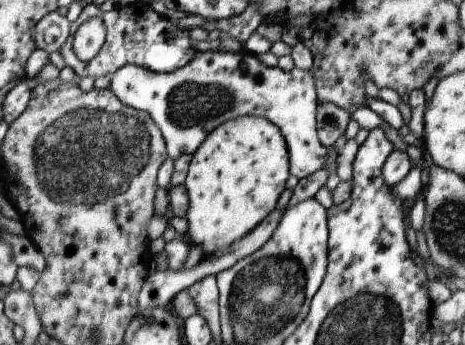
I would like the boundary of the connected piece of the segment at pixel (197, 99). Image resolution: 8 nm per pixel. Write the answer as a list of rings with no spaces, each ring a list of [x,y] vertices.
[[[207,50],[196,52],[186,65],[173,72],[156,73],[134,64],[126,64],[112,74],[108,89],[125,106],[140,110],[152,119],[160,130],[167,157],[170,159],[175,160],[182,154],[193,154],[206,136],[221,123],[250,116],[264,118],[279,129],[287,147],[289,175],[294,175],[299,180],[325,167],[329,149],[317,138],[315,109],[318,101],[311,67],[310,70],[301,70],[294,66],[289,71],[283,71],[277,66],[262,64],[255,55],[243,50]]]

